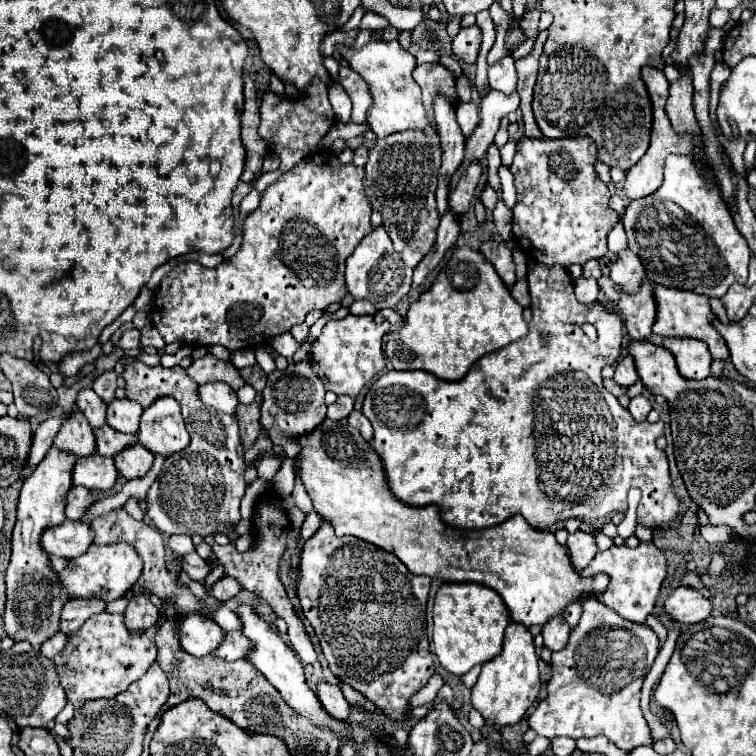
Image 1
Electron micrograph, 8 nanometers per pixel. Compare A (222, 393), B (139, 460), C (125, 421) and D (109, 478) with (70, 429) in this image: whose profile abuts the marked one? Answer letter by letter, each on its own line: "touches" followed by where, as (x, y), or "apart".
A: apart
B: apart
C: apart
D: touches (87, 455)

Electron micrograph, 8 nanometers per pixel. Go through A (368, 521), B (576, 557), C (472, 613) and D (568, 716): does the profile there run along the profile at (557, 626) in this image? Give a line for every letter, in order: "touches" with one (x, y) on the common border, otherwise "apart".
A: touches (551, 618)
B: apart
C: apart
D: touches (565, 644)

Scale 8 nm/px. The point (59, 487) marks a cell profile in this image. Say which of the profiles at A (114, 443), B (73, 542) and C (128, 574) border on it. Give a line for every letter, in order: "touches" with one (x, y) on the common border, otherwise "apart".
A: apart
B: touches (43, 532)
C: touches (62, 586)

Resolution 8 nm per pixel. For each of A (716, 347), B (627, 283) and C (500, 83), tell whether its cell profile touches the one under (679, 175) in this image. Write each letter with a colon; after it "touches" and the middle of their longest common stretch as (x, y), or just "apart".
A: touches (681, 289)
B: touches (640, 261)
C: apart

